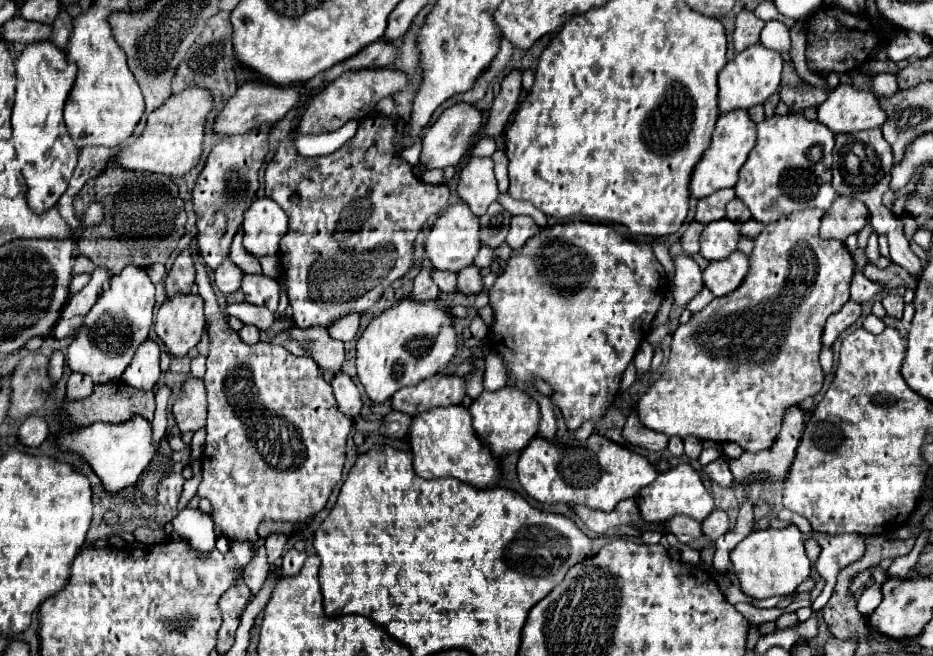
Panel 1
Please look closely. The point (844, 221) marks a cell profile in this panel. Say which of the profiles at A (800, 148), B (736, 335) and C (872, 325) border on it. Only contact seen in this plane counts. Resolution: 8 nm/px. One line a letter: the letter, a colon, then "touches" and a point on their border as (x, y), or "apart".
A: touches (831, 203)
B: touches (822, 237)
C: apart

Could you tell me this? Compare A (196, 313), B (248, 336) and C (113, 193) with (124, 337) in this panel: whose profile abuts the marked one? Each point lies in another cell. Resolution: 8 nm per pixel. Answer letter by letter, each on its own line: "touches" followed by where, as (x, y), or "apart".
A: touches (153, 318)
B: apart
C: touches (126, 266)

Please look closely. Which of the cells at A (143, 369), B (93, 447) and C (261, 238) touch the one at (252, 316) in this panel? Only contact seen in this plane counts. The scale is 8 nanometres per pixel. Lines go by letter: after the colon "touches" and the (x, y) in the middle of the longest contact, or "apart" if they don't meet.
A: apart
B: apart
C: apart

